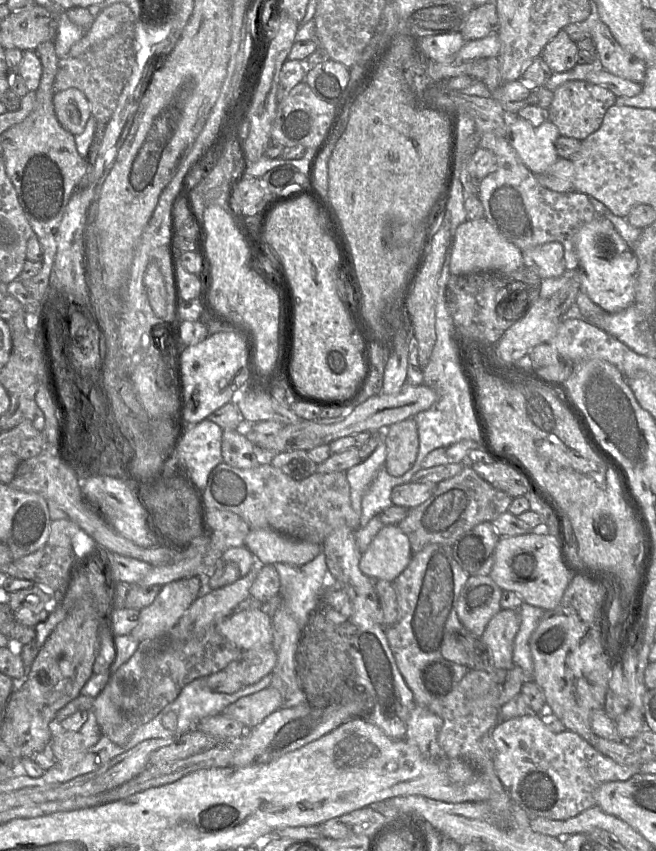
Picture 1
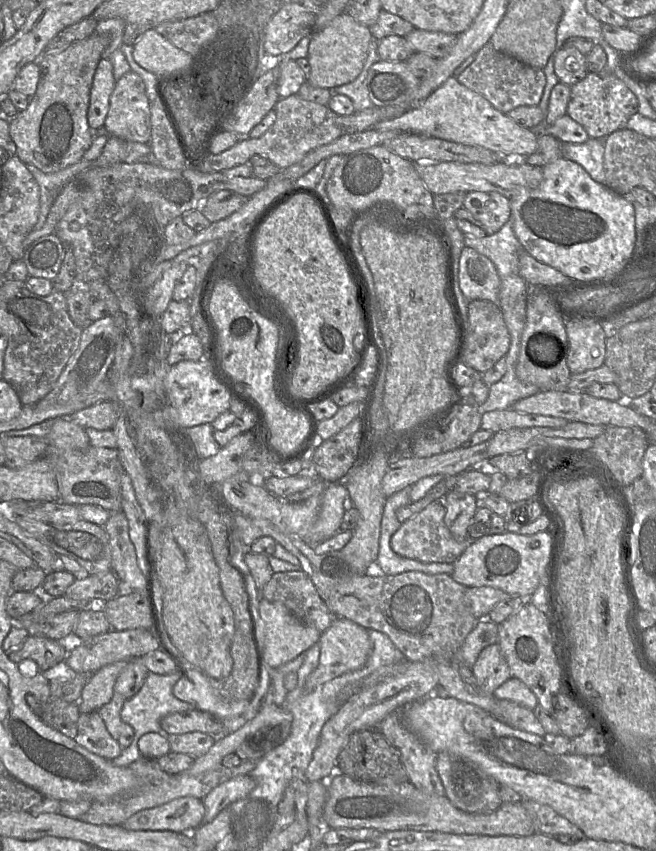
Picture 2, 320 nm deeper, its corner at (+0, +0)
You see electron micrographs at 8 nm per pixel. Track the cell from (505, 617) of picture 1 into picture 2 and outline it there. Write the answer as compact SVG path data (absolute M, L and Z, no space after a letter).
M498 643L485 647L470 670L477 688L487 695L512 677Z

